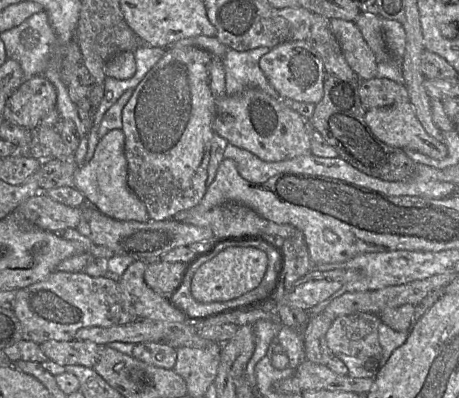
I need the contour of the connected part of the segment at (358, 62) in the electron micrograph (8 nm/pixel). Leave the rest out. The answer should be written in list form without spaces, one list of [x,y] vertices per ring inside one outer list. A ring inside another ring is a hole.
[[[330,19],[330,28],[357,77],[360,80],[376,77],[378,63],[375,55],[356,24],[342,19]]]

